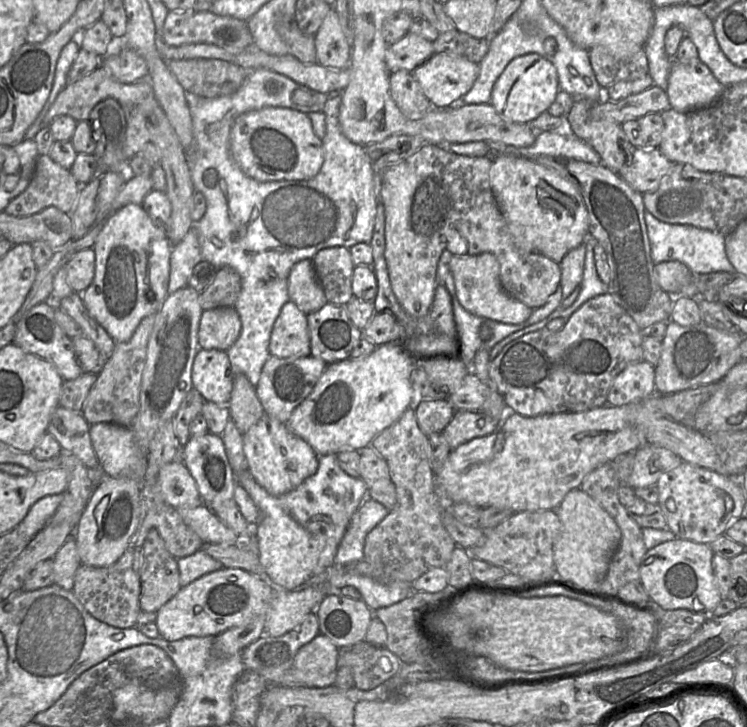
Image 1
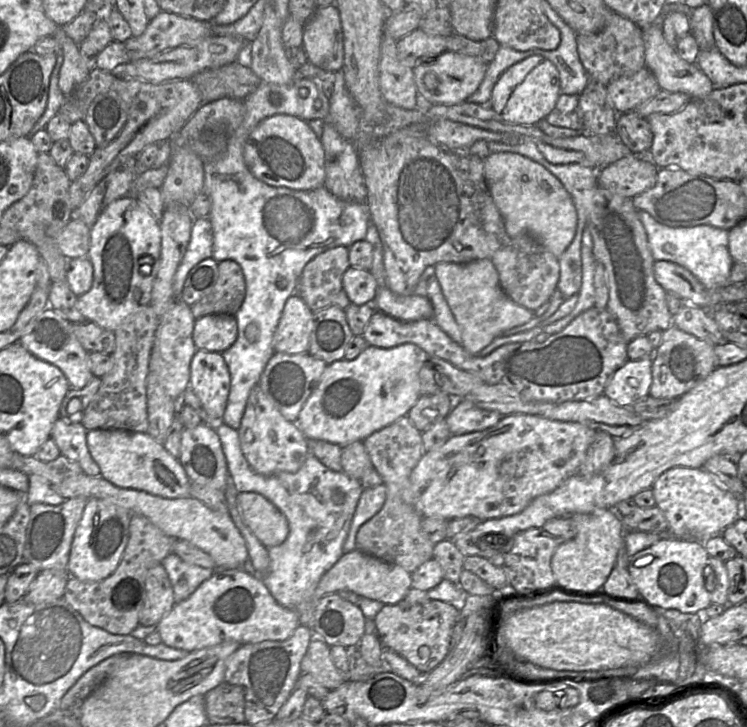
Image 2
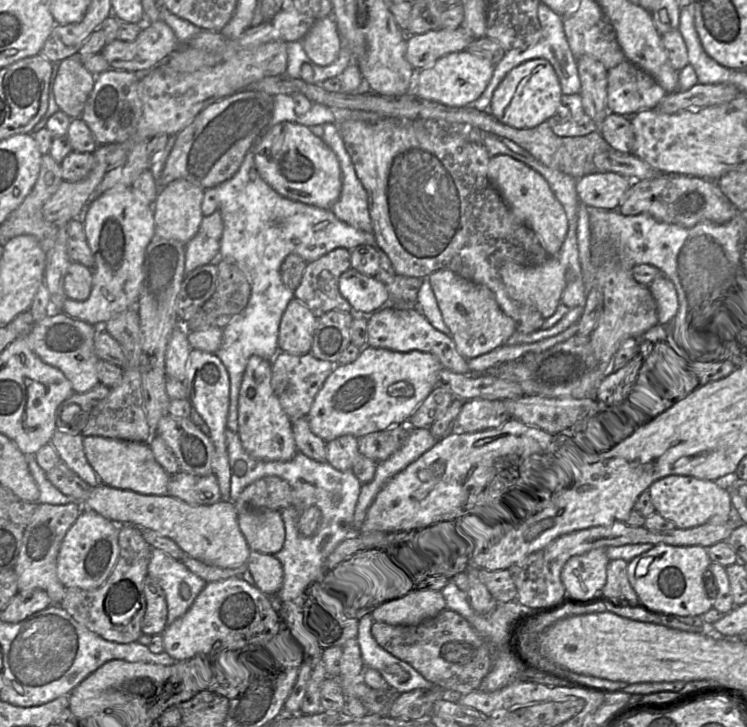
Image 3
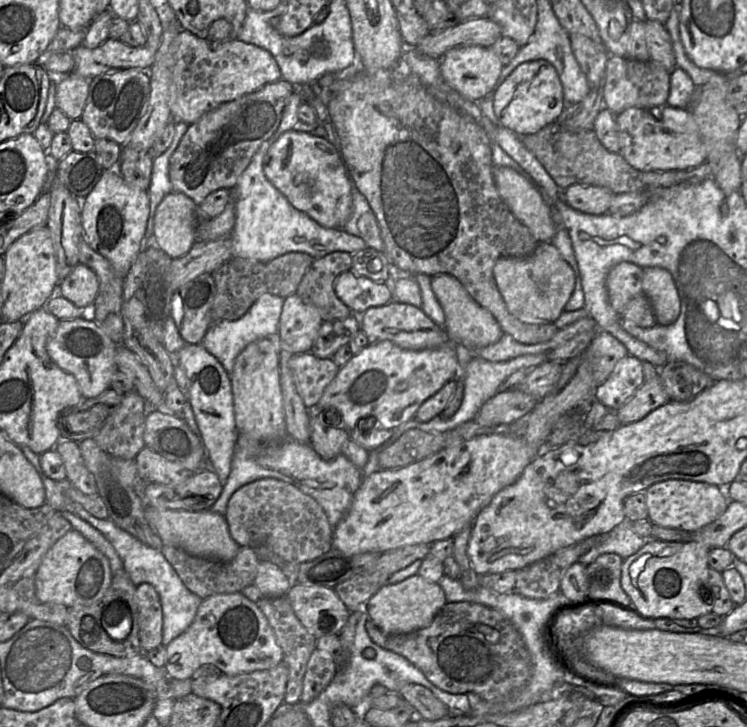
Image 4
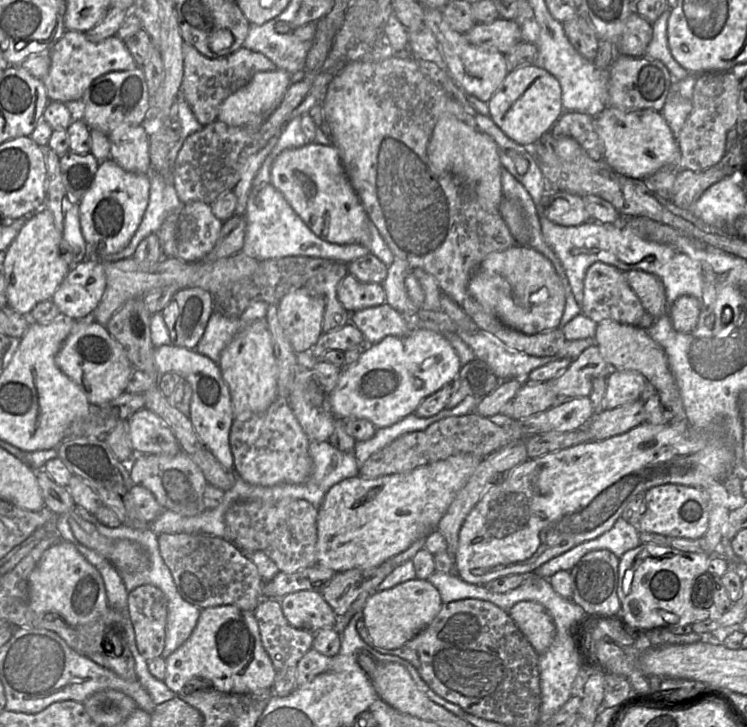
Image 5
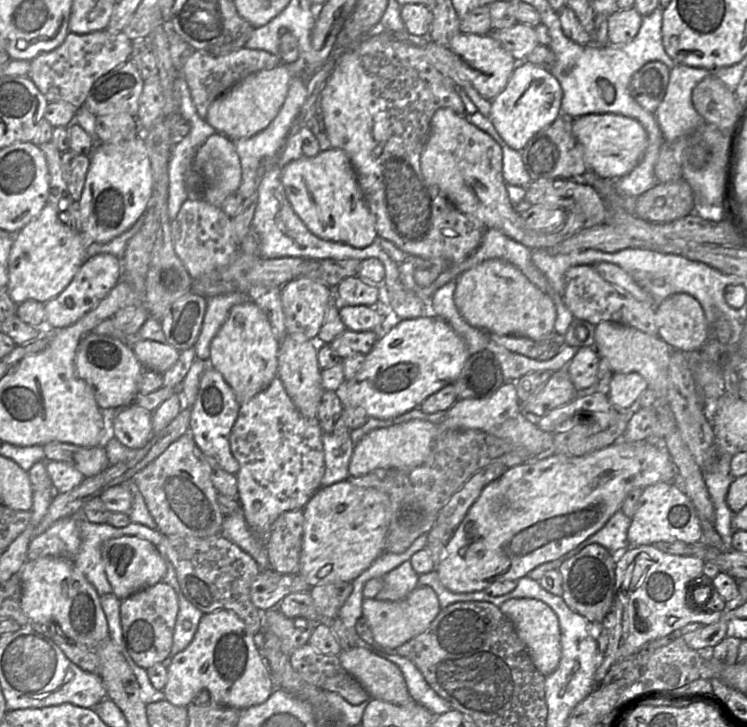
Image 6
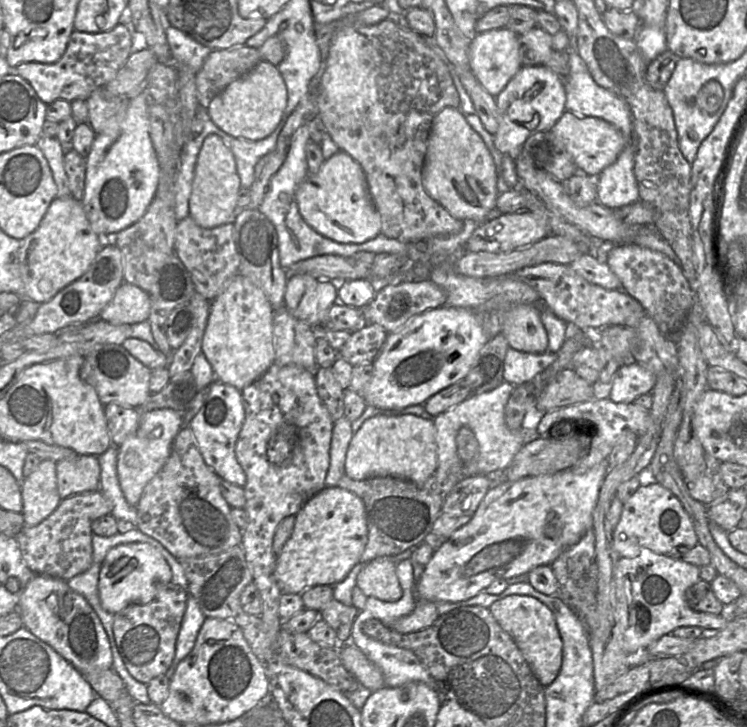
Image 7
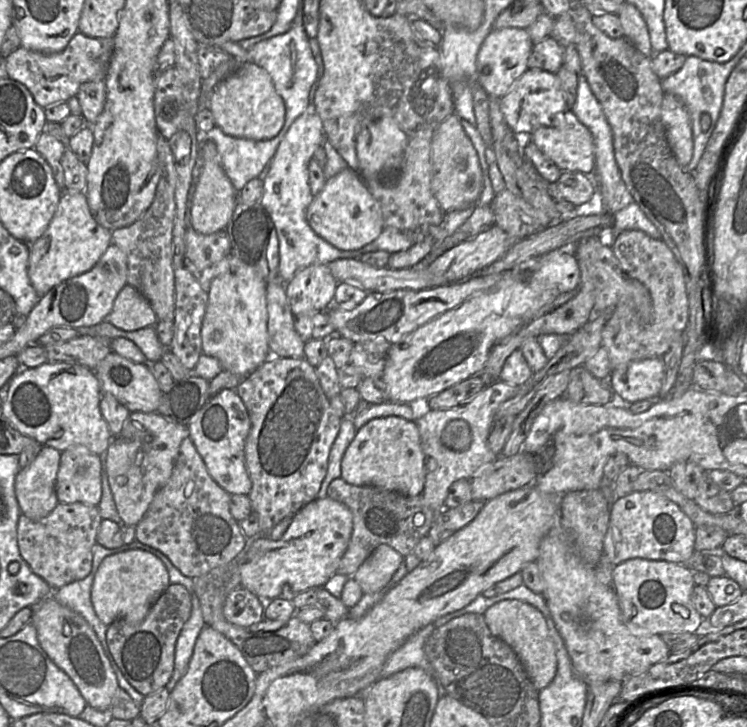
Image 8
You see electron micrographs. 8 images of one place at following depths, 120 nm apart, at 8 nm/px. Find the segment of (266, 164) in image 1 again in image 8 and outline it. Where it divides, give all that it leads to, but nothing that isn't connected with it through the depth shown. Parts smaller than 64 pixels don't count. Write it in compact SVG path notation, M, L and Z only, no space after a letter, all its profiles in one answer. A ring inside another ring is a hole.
M349 167L326 180L321 192L307 207L306 219L317 235L344 251L357 250L371 243L385 227L378 202L359 173Z

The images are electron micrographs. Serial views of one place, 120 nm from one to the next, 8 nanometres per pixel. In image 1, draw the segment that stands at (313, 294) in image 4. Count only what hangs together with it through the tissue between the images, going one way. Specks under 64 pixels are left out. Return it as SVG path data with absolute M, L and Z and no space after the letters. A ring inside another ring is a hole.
M337 246L320 250L312 258L317 279L328 303L346 306L353 296L355 265L348 248Z

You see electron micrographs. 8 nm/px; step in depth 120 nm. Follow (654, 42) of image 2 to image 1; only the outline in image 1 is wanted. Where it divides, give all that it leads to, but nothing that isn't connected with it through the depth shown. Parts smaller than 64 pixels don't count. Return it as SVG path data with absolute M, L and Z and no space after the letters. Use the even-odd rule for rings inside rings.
M699 58L690 62L673 60L666 93L670 107L686 112L714 103L725 87Z

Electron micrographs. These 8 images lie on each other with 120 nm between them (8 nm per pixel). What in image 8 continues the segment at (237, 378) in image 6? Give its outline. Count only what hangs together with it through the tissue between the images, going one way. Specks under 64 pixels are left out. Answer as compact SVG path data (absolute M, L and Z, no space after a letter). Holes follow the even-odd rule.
M230 253L219 263L216 269L216 276L209 286L208 305L201 328L202 353L218 359L223 370L242 378L249 376L268 357L272 356L268 345L267 333L266 283L257 269ZM215 331L220 331L221 333L219 340L214 339Z

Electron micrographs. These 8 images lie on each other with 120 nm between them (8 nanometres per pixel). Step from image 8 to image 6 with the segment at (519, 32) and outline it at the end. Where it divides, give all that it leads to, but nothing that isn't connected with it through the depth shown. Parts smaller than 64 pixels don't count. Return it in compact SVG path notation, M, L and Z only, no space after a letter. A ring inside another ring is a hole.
M458 32L447 46L457 57L461 75L481 96L493 100L507 85L518 62L491 34L476 35Z

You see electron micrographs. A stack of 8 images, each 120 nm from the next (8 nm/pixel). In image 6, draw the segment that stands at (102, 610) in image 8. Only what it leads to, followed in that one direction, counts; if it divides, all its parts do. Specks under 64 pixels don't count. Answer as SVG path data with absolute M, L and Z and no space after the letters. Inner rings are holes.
M135 536L106 540L101 546L101 558L112 590L121 601L140 590L162 582L166 573L165 562L156 547L148 540Z

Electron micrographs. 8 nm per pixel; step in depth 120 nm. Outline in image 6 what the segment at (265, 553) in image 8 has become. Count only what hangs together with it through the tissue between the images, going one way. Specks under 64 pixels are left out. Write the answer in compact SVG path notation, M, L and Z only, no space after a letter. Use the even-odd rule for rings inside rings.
M342 481L320 488L304 507L304 533L298 574L311 586L352 582L384 553L392 520L389 496Z

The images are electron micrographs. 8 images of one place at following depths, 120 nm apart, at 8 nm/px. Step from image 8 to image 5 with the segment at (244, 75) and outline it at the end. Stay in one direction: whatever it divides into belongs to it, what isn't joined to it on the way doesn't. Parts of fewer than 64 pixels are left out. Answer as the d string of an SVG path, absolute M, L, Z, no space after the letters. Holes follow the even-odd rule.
M283 69L257 72L246 85L222 102L217 119L230 126L243 126L253 121L260 121L279 104L290 84L291 74Z

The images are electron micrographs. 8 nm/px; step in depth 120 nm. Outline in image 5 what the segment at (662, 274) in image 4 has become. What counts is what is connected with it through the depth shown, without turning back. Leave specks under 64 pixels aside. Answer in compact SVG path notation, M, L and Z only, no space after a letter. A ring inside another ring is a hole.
M642 270L625 272L625 277L639 297L646 312L654 318L659 318L668 313L669 305L665 294L665 287L661 279Z

